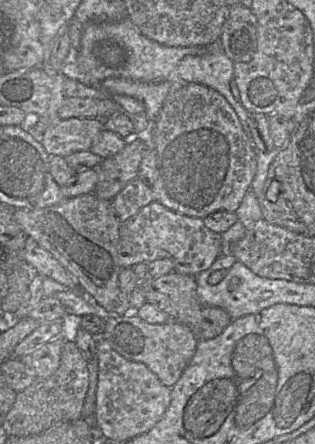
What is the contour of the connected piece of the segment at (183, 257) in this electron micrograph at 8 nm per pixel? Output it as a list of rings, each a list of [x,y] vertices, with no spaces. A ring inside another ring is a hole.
[[[154,200],[135,215],[120,224],[118,261],[121,268],[157,259],[172,260],[175,272],[197,275],[208,269],[221,255],[221,234],[208,229],[203,218],[191,217],[172,211]]]

